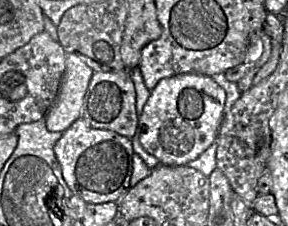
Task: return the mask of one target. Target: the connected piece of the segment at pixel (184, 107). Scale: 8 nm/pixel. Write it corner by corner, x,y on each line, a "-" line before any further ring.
180,74
161,79
138,117
139,141
143,149
163,165
187,165
198,158
217,138
224,119
226,93
209,76

